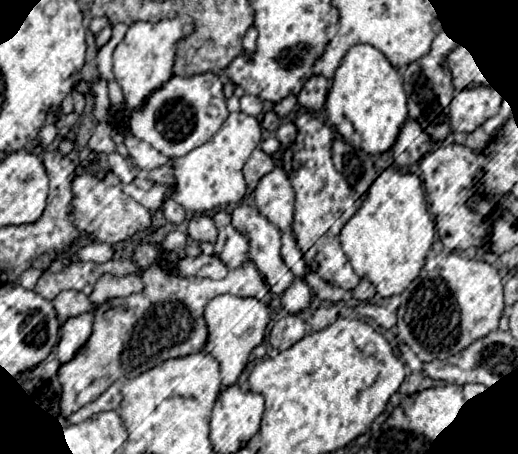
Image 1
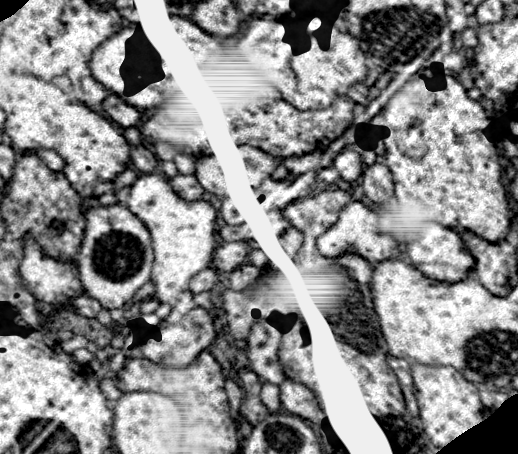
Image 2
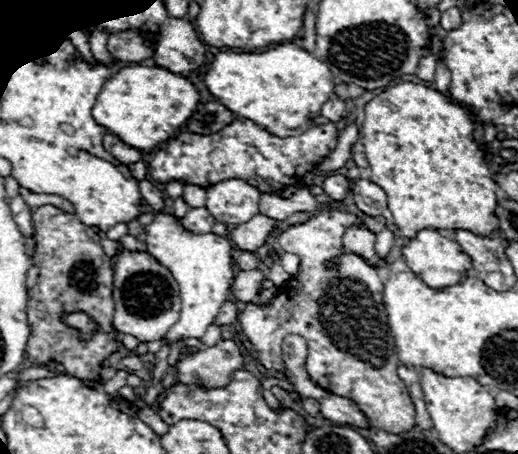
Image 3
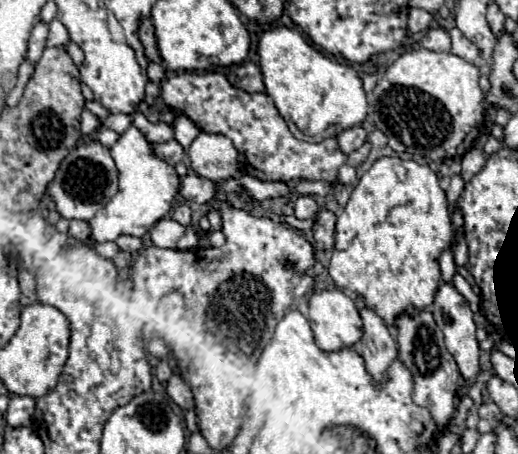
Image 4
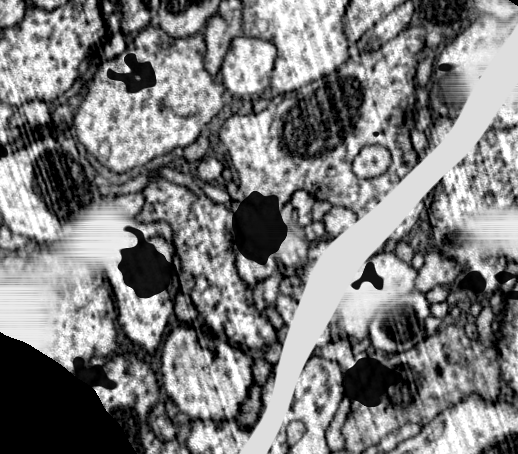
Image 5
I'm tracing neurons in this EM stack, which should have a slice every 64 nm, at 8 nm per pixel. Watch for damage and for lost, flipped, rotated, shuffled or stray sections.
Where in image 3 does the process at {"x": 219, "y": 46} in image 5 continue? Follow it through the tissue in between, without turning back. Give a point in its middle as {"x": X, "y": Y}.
{"x": 488, "y": 258}

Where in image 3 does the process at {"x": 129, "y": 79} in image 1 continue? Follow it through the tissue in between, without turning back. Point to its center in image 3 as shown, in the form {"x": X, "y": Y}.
{"x": 83, "y": 322}

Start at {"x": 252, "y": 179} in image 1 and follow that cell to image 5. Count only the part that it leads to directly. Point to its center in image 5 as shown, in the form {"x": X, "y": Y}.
{"x": 294, "y": 287}

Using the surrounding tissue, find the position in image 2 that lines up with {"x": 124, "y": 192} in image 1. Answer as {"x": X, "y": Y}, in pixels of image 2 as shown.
{"x": 178, "y": 320}

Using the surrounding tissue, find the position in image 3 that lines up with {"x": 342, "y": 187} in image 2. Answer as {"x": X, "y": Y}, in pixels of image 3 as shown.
{"x": 335, "y": 208}

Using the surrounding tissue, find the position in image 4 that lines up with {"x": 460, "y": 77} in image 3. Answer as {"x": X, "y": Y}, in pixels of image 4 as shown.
{"x": 470, "y": 197}

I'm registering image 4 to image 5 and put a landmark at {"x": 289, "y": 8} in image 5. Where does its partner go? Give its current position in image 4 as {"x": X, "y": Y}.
{"x": 331, "y": 386}

